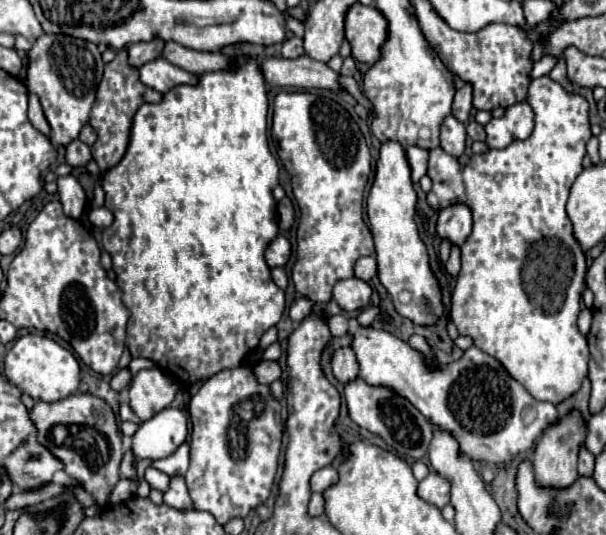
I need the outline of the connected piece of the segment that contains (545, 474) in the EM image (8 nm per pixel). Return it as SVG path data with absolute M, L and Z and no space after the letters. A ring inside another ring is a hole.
M575 411L569 413L567 417L561 417L559 423L551 425L541 435L541 439L537 441L537 447L535 447L535 455L533 455L533 473L535 473L535 483L539 483L539 487L563 489L563 487L569 487L571 483L575 483L575 479L579 477L577 453L579 453L579 445L583 443L585 435L587 435L585 421Z

